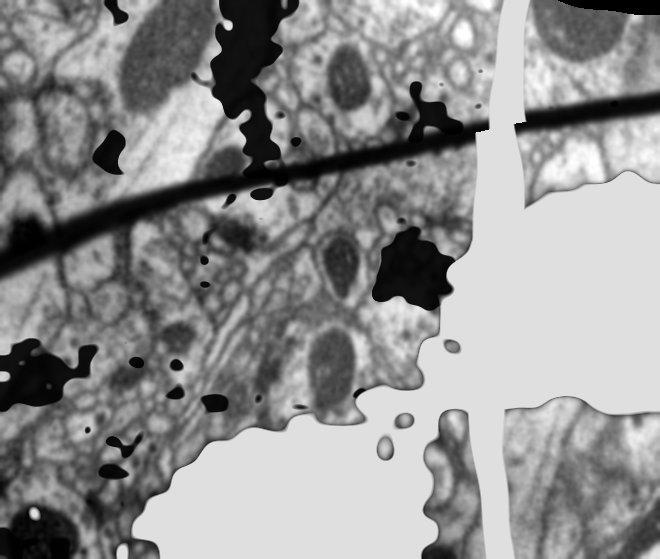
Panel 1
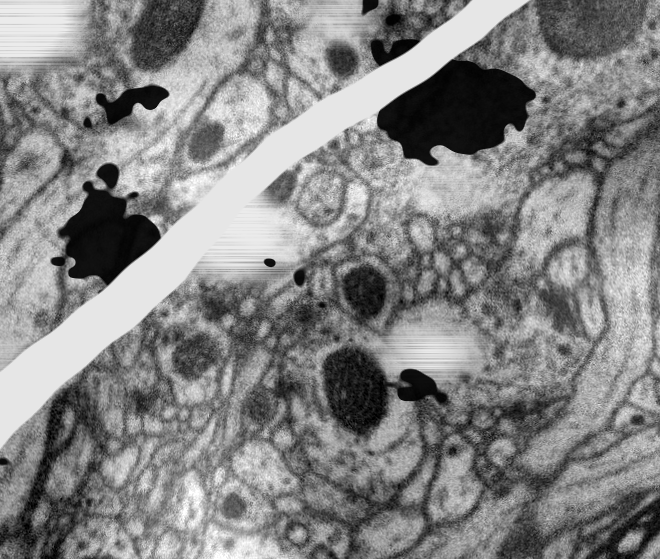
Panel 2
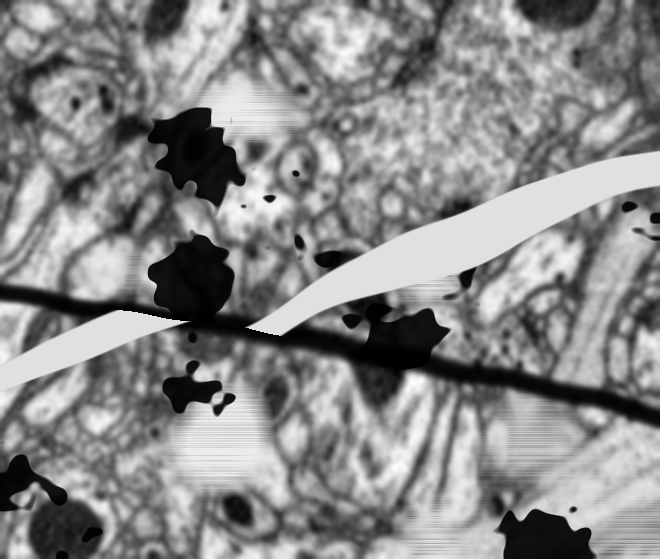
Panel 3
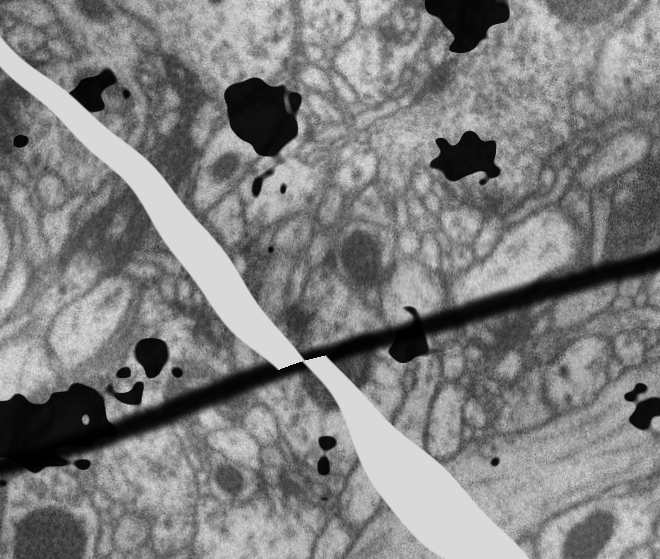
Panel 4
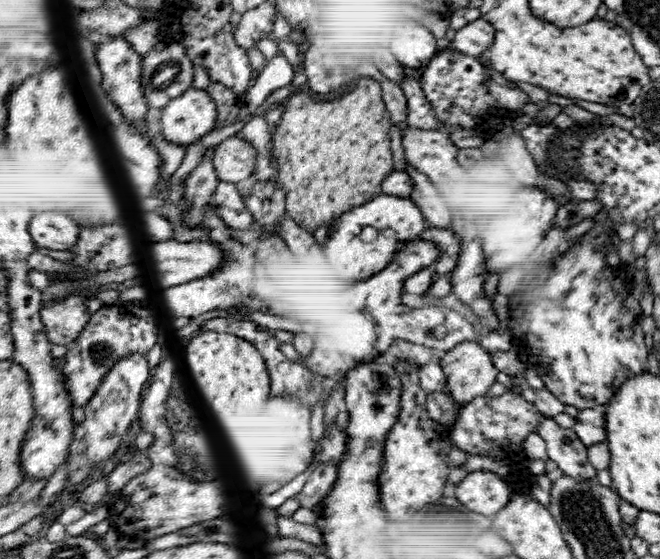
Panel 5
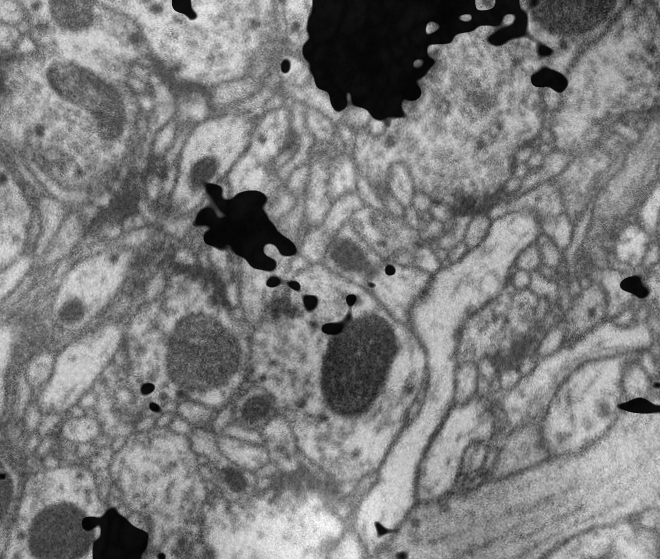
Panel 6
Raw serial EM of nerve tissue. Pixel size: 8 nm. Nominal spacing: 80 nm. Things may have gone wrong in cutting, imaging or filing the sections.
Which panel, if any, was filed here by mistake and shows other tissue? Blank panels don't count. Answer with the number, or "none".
5

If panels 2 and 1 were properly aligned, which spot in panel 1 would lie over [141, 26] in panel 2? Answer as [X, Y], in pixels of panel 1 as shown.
[140, 46]

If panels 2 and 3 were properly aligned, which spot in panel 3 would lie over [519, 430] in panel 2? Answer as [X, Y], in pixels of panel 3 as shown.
[510, 404]

